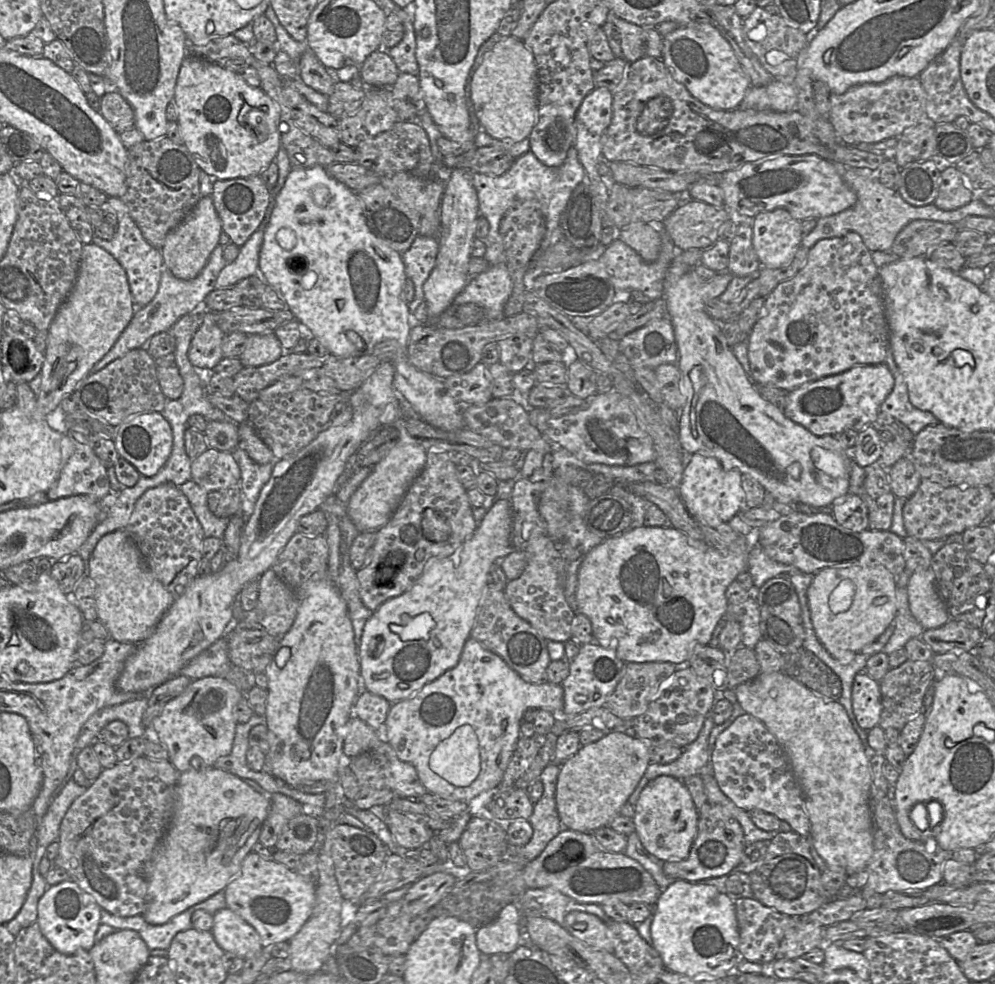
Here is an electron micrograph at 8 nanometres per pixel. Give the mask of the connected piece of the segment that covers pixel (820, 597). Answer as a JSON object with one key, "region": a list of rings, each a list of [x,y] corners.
{"region":[[[883,565],[823,568],[813,575],[807,598],[814,631],[826,650],[836,659],[853,659],[857,651],[876,640],[894,620],[897,612],[896,578]]]}

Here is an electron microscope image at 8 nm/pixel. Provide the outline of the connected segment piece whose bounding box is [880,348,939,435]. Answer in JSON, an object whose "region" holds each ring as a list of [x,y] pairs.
{"region":[[[890,348],[888,349],[885,363],[892,373],[895,382],[893,390],[882,403],[880,410],[898,419],[914,435],[927,426],[938,424],[938,419],[931,412],[922,411],[911,404],[907,384],[894,361]]]}

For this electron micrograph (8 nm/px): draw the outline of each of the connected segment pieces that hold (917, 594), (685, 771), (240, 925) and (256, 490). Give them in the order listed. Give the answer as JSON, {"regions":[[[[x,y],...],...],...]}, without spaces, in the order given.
{"regions":[[[[932,567],[912,573],[907,594],[911,613],[925,630],[939,628],[951,619],[937,591]]],[[[710,710],[704,720],[703,727],[694,742],[683,748],[678,759],[669,764],[650,763],[637,787],[630,795],[628,802],[634,806],[643,788],[649,781],[658,776],[666,775],[684,780],[687,777],[701,774],[712,774],[711,754],[708,751],[708,739],[715,726]]],[[[227,907],[213,915],[211,932],[224,952],[233,953],[245,960],[263,950],[256,930]]],[[[240,445],[231,453],[241,472],[242,510],[240,513],[249,517],[262,487],[270,479],[273,463],[256,463]]]]}

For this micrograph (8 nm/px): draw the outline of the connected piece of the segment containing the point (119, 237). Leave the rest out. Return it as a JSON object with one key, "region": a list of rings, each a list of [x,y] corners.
{"region":[[[108,197],[107,203],[115,211],[118,219],[116,234],[110,241],[94,235],[91,243],[109,252],[120,263],[126,272],[136,309],[137,307],[144,307],[153,300],[159,289],[163,263],[161,251],[145,240],[140,229],[132,219],[128,207],[120,198]]]}

